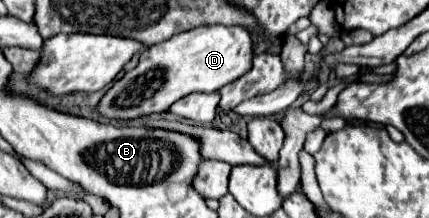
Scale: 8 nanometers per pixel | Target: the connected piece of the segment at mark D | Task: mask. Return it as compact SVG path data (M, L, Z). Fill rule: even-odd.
M208 25L208 27L196 27L190 31L184 31L164 43L158 43L158 45L144 49L144 53L140 55L138 67L128 71L102 97L102 101L98 103L98 113L104 117L110 117L110 119L134 119L134 117L154 113L154 107L162 107L164 111L168 111L174 101L178 101L190 93L196 93L196 91L210 93L210 91L216 91L228 83L236 81L236 77L244 75L252 67L252 57L254 57L252 55L252 39L250 39L250 29L246 29L246 27Z

